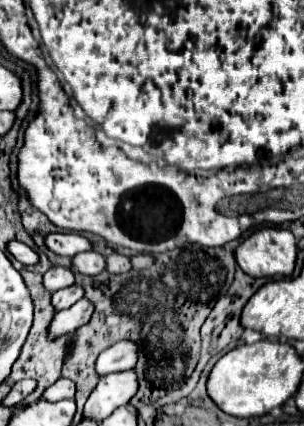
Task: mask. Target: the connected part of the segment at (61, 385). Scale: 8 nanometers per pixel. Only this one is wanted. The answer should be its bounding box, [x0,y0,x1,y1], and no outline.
[43,377,75,401]

